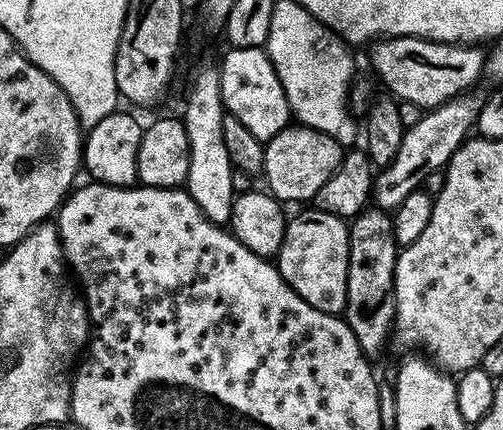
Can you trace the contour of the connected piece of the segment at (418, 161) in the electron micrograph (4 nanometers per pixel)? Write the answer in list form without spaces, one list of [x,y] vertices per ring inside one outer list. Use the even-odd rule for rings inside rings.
[[[468,90],[441,106],[424,111],[420,120],[404,131],[401,147],[397,149],[393,162],[378,169],[371,185],[374,207],[382,208],[388,214],[394,213],[395,208],[401,206],[405,198],[409,198],[409,194],[420,191],[426,185],[423,183],[435,171],[438,173],[446,169],[451,155],[463,145],[463,141],[472,135],[473,129],[478,125],[484,99],[484,93],[479,93],[479,90]]]

